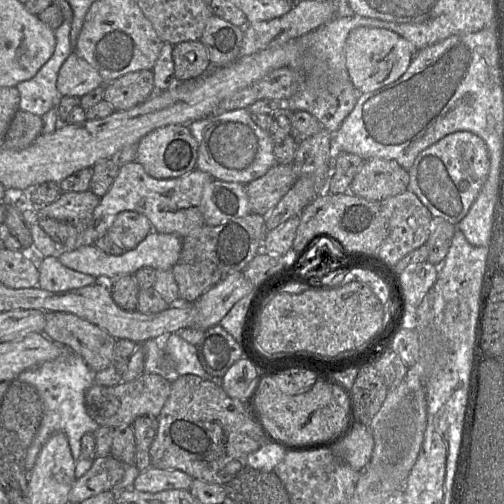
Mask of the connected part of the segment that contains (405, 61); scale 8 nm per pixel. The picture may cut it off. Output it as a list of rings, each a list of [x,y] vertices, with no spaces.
[[[357,27],[349,33],[345,42],[346,67],[359,94],[373,92],[395,82],[406,72],[415,54],[407,40],[380,28]]]

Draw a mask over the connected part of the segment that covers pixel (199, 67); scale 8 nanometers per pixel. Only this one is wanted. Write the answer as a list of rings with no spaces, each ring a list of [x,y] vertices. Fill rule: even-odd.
[[[184,41],[174,45],[172,59],[176,82],[201,77],[211,68],[207,50],[200,41]]]

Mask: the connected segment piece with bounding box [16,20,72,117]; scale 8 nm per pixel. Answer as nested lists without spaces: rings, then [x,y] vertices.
[[[64,20],[54,30],[56,45],[49,60],[33,78],[16,85],[20,94],[20,110],[42,117],[56,107],[61,98],[56,87],[58,72],[64,61],[72,53],[70,32],[71,22]]]

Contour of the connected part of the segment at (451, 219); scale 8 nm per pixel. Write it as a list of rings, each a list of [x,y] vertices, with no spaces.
[[[468,131],[445,136],[421,151],[407,170],[407,191],[415,194],[434,219],[457,225],[477,198],[489,171],[489,156],[484,141]]]

